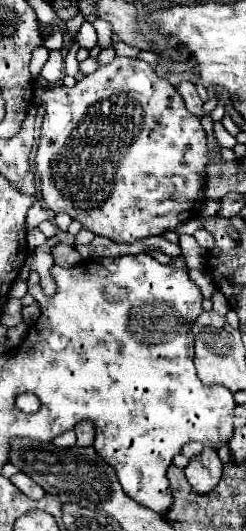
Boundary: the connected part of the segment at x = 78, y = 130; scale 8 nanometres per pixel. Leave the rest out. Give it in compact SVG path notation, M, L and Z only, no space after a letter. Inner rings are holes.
M114 57L114 61L110 61L104 67L98 67L92 75L82 77L74 87L66 87L66 85L40 87L40 85L36 85L34 101L44 105L44 109L46 109L42 133L40 133L40 145L38 145L38 151L36 151L36 173L40 177L42 199L54 215L68 213L72 219L80 221L82 227L92 231L94 235L104 235L104 237L118 241L118 243L132 243L136 239L144 239L144 237L150 237L150 235L162 235L164 231L174 231L180 223L184 223L184 221L188 221L188 219L192 219L200 213L202 207L194 207L194 205L200 205L202 201L206 201L204 189L202 189L204 187L204 167L206 167L206 161L208 161L204 127L202 127L200 119L196 119L196 115L192 115L184 107L184 101L182 101L180 93L176 91L176 87L170 85L164 77L160 77L146 61L130 59L130 57ZM180 201L186 201L190 207L176 205Z

